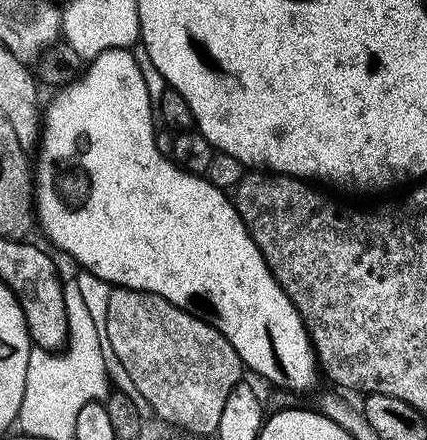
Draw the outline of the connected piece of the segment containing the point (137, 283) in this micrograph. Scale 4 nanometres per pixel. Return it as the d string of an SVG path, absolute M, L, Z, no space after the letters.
M121 47L120 49L108 49L104 53L100 53L95 57L95 59L89 60L88 66L81 72L80 75L73 82L67 83L64 87L57 92L58 95L50 104L45 104L44 114L40 119L40 146L37 148L36 156L38 155L38 163L36 159L36 178L34 181L34 201L36 204L36 223L42 231L63 251L66 255L71 255L79 264L77 265L83 271L91 271L96 277L100 277L106 283L113 285L114 287L127 287L128 289L136 289L137 291L147 291L153 295L159 295L164 297L168 301L172 301L172 305L176 305L180 309L185 311L192 311L194 314L205 319L206 322L211 323L222 336L230 342L232 349L236 349L236 353L242 359L243 364L247 368L250 367L259 375L262 379L267 379L270 383L275 383L278 387L283 387L286 391L310 391L314 387L314 382L320 379L320 368L318 366L318 360L314 357L314 347L310 343L310 335L306 332L306 327L302 323L302 318L297 309L292 305L292 301L284 293L284 289L280 289L280 285L272 277L272 273L268 269L268 265L264 261L264 257L260 253L260 249L256 249L256 241L252 241L252 237L248 233L248 229L244 225L244 221L240 216L238 216L238 210L233 205L233 202L227 201L228 195L225 190L217 187L216 185L210 183L206 177L201 174L194 174L188 172L185 168L178 166L171 158L169 154L164 153L158 148L158 143L154 140L154 119L156 123L156 115L152 110L152 100L150 94L148 93L148 85L144 85L144 73L140 73L140 65L136 65L136 57L134 56L133 50Z

